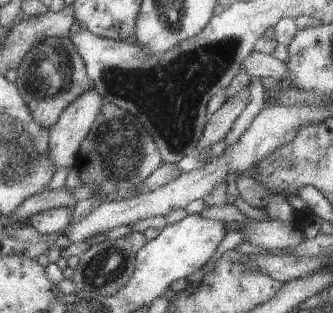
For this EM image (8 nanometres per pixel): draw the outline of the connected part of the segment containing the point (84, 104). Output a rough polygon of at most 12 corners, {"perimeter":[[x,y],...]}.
{"perimeter":[[96,89],[82,92],[49,128],[49,159],[72,166],[101,112]]}

